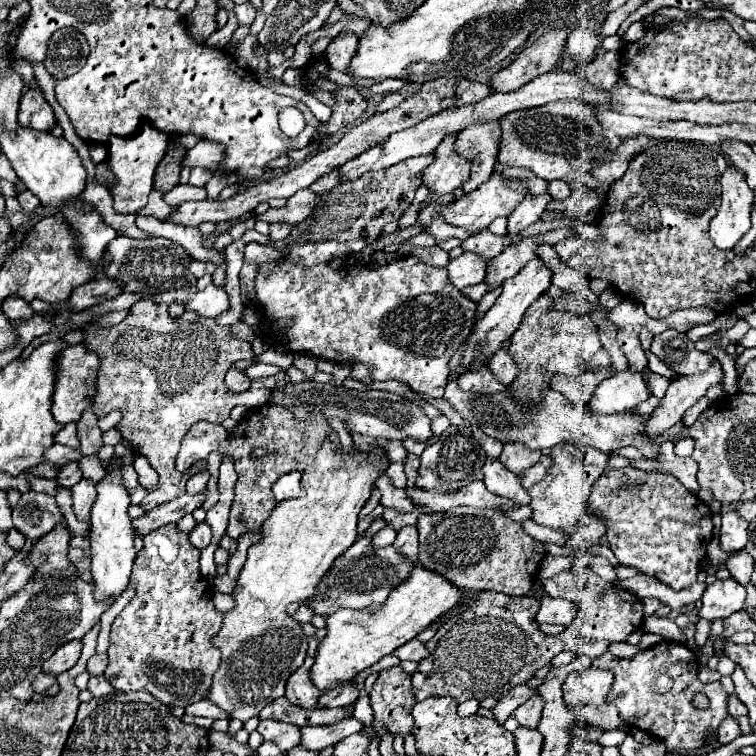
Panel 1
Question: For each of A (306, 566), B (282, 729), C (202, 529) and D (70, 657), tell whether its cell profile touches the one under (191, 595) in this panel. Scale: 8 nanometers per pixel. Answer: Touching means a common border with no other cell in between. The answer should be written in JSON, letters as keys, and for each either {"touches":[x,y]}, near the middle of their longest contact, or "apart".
{"A":{"touches":[220,654]},"B":"apart","C":{"touches":[192,544]},"D":"apart"}

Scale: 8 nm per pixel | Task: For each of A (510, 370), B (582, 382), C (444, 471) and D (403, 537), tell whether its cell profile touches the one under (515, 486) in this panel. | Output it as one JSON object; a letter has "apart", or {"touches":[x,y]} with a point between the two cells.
{"A":"apart","B":"apart","C":{"touches":[482,468]},"D":"apart"}

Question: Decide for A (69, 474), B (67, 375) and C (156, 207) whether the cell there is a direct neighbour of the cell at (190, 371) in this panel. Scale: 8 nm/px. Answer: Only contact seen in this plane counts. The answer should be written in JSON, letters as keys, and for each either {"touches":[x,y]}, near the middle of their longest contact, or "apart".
{"A":"apart","B":{"touches":[97,371]},"C":"apart"}

